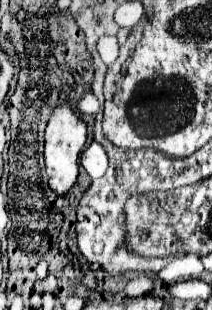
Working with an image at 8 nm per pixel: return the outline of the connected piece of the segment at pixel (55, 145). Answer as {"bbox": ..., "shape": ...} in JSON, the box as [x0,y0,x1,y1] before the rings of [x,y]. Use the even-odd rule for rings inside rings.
{"bbox":[45,104,87,196],"shape":[[[69,104],[57,106],[45,128],[45,170],[49,176],[49,188],[57,196],[67,194],[75,184],[79,172],[79,152],[83,150],[85,140],[87,140],[87,124],[79,120],[79,116],[73,112]]]}

